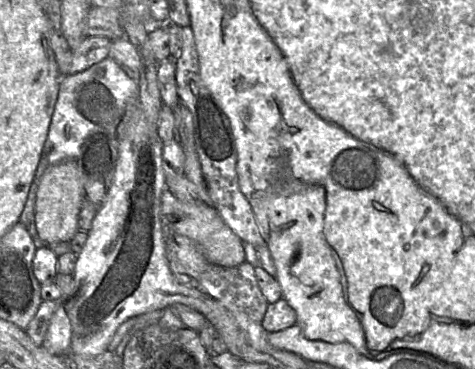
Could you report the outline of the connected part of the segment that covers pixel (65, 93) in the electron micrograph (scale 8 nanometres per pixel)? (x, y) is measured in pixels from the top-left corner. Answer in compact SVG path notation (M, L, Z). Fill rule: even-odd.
M106 57L83 72L61 78L58 99L42 155L48 163L77 160L85 139L95 132L115 135L128 107L139 101L138 84L114 59Z

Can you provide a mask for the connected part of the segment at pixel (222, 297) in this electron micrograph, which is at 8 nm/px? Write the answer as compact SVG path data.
M243 263L235 268L209 265L195 284L231 312L243 313L261 324L268 304L258 287L254 267L250 264Z

